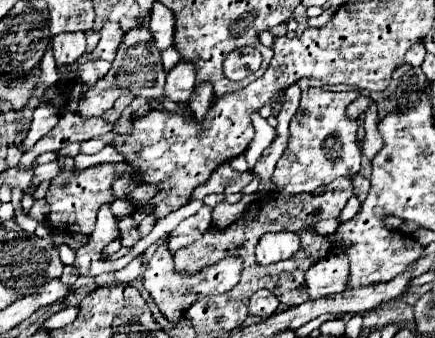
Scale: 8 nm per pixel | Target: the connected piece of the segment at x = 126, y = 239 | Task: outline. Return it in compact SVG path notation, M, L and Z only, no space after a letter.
M126 216L119 220L118 227L121 235L121 245L123 247L133 247L140 239L138 226L132 216Z

